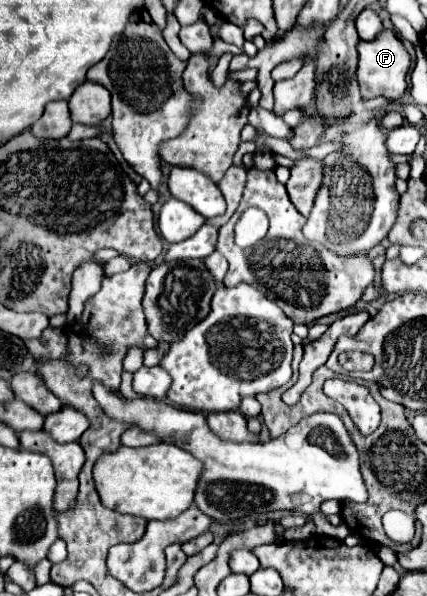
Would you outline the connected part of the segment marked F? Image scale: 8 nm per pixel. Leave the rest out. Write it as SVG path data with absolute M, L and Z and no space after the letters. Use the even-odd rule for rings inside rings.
M383 28L377 38L369 40L369 42L359 42L359 68L357 68L357 80L361 86L361 94L363 100L375 98L375 96L383 96L387 100L397 100L403 96L405 88L407 88L407 72L411 68L411 56L407 52L407 48L403 46L403 42L397 38L397 34L393 30Z

